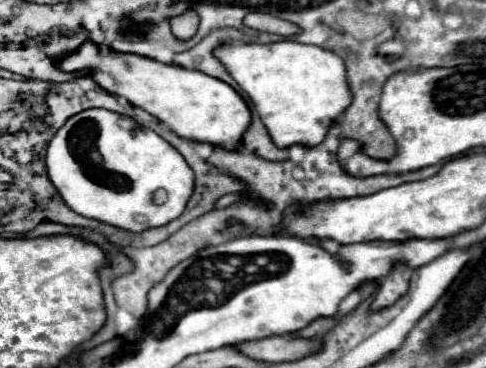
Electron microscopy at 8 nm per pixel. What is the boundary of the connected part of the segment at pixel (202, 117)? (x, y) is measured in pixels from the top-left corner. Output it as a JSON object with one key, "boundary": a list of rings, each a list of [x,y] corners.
{"boundary":[[[83,43],[75,53],[59,61],[63,71],[91,69],[91,77],[109,93],[125,97],[129,103],[149,111],[159,121],[167,123],[179,137],[189,141],[209,143],[221,149],[239,149],[241,139],[251,123],[251,111],[245,99],[225,81],[211,75],[183,69],[177,65],[163,65],[155,59],[135,53],[103,53],[95,43]]]}

